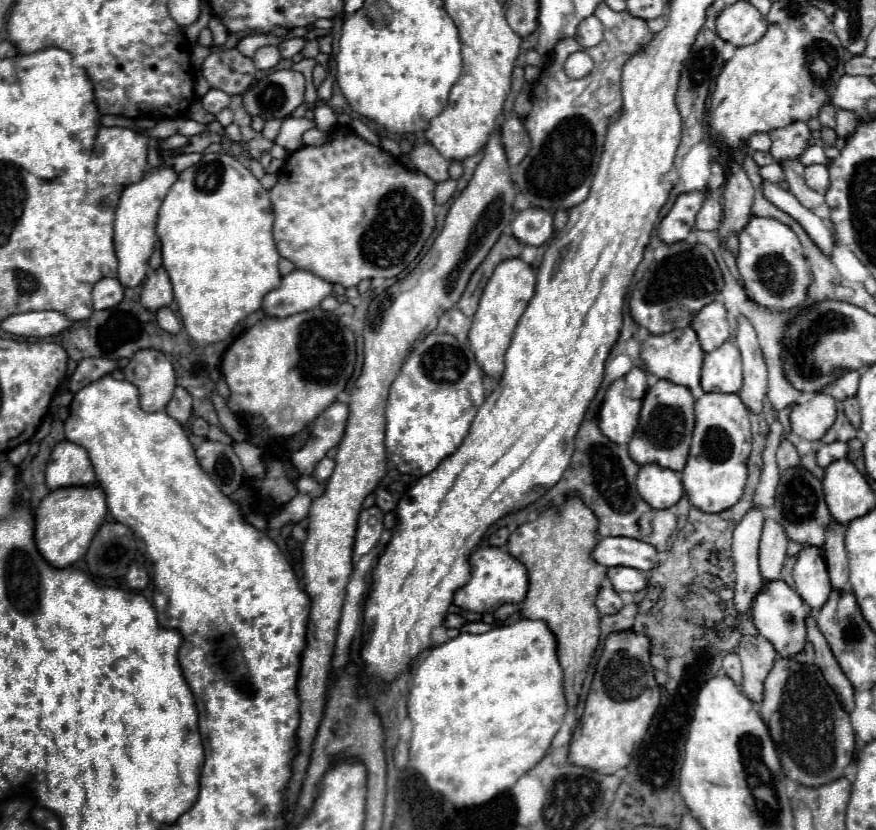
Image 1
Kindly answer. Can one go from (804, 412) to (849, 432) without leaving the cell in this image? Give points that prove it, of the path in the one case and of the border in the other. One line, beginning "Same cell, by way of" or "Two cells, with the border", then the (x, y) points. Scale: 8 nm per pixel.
Two cells, with the border (819, 443), (819, 439), (825, 435), (836, 421), (838, 409)

